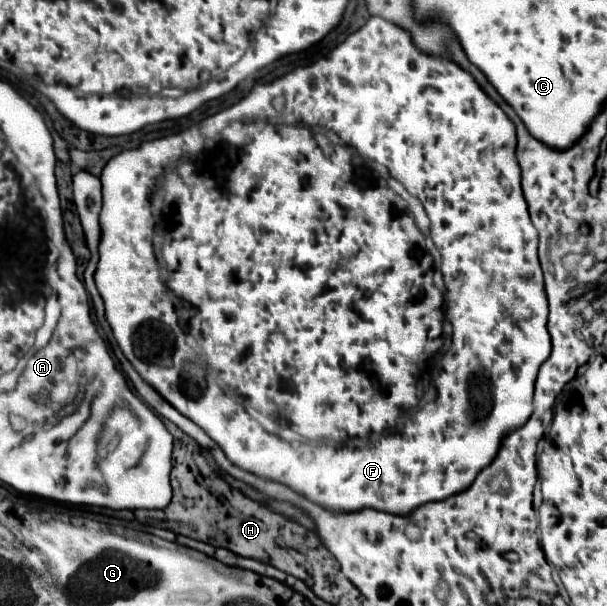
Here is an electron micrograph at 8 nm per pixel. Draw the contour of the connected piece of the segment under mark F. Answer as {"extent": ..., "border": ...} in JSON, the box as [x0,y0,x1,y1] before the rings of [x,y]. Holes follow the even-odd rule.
{"extent":[95,17,551,515],"border":[[[371,17],[357,33],[347,37],[345,43],[335,47],[327,57],[321,57],[307,67],[297,67],[295,71],[273,83],[257,85],[245,99],[241,99],[233,107],[205,117],[181,132],[151,140],[151,143],[143,143],[141,149],[123,151],[105,165],[101,173],[103,241],[99,245],[101,259],[99,269],[95,273],[95,283],[105,301],[105,315],[123,355],[135,365],[139,375],[147,383],[151,383],[151,387],[157,389],[163,399],[167,399],[179,413],[195,421],[209,437],[213,437],[213,441],[225,449],[231,463],[239,465],[241,469],[259,473],[261,477],[283,481],[285,485],[291,485],[295,491],[303,493],[307,499],[319,501],[319,505],[327,505],[327,509],[355,511],[371,507],[395,515],[407,515],[427,501],[441,501],[451,493],[467,489],[467,485],[471,485],[471,481],[477,477],[479,469],[487,467],[495,459],[495,453],[499,451],[499,441],[511,429],[519,429],[519,425],[523,425],[523,421],[527,421],[527,417],[531,415],[537,371],[541,363],[547,361],[547,357],[551,355],[551,339],[547,333],[547,295],[543,287],[543,271],[537,257],[539,235],[529,219],[527,203],[523,199],[519,177],[521,169],[515,159],[515,145],[517,137],[513,121],[481,89],[481,85],[473,79],[471,73],[461,69],[449,57],[437,57],[419,51],[413,45],[411,33],[403,27],[385,21],[383,17]],[[366,157],[377,161],[379,165],[385,165],[393,179],[381,167],[377,171],[387,183],[379,175],[375,175],[365,165]],[[225,163],[233,164],[229,173],[222,173],[222,168],[227,166]],[[157,185],[165,189],[165,199],[177,207],[177,225],[167,231],[167,241],[160,247],[164,281],[161,279],[161,267],[155,257],[152,243],[158,234],[158,222],[153,219],[149,206],[152,197],[157,196]],[[215,227],[217,231],[221,231],[221,237],[225,235],[225,243],[221,245],[215,245]],[[439,253],[443,279],[439,271],[435,271],[433,279],[433,261],[435,265],[439,265]],[[443,281],[447,289],[445,305],[451,321],[444,321],[444,326],[441,293]],[[452,333],[453,345],[445,353],[443,371],[435,379],[437,399],[420,407],[421,395],[431,385],[427,371],[433,355],[441,347],[441,335],[449,341]],[[187,359],[193,361],[195,371],[183,369],[183,363]]]}

